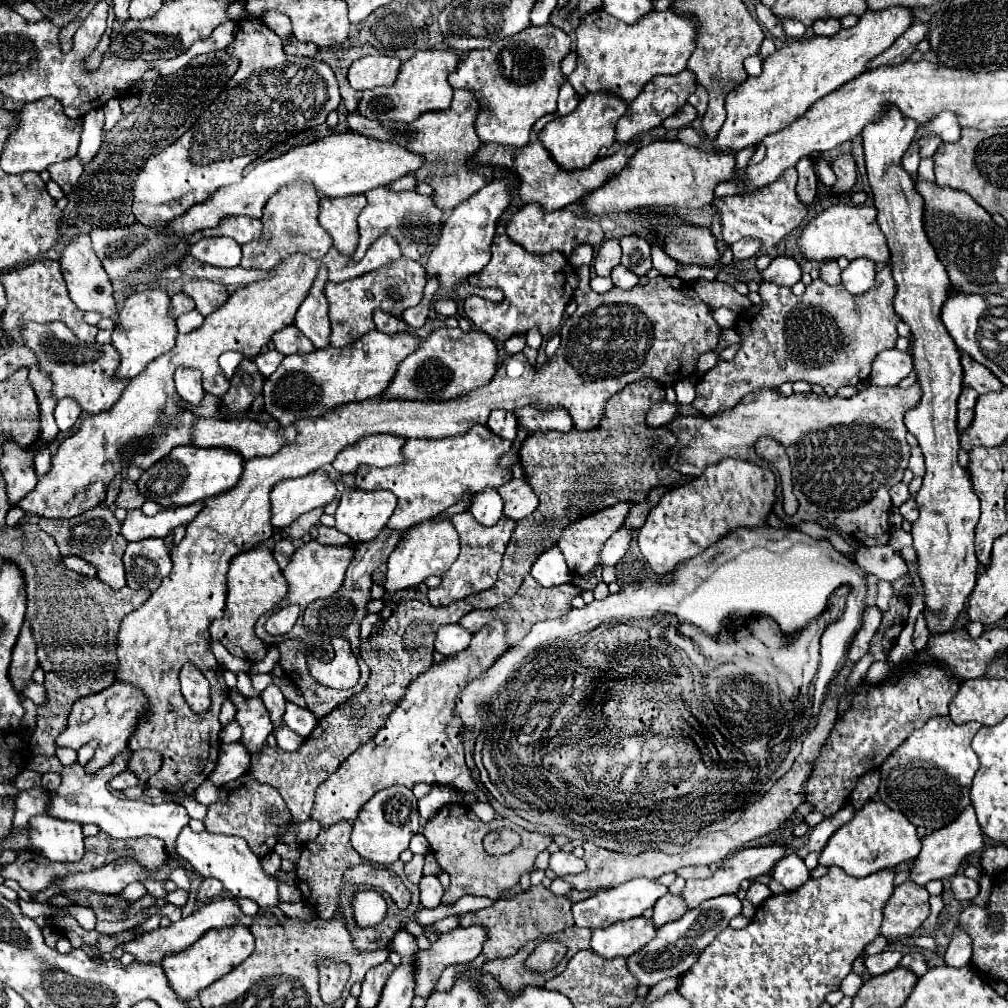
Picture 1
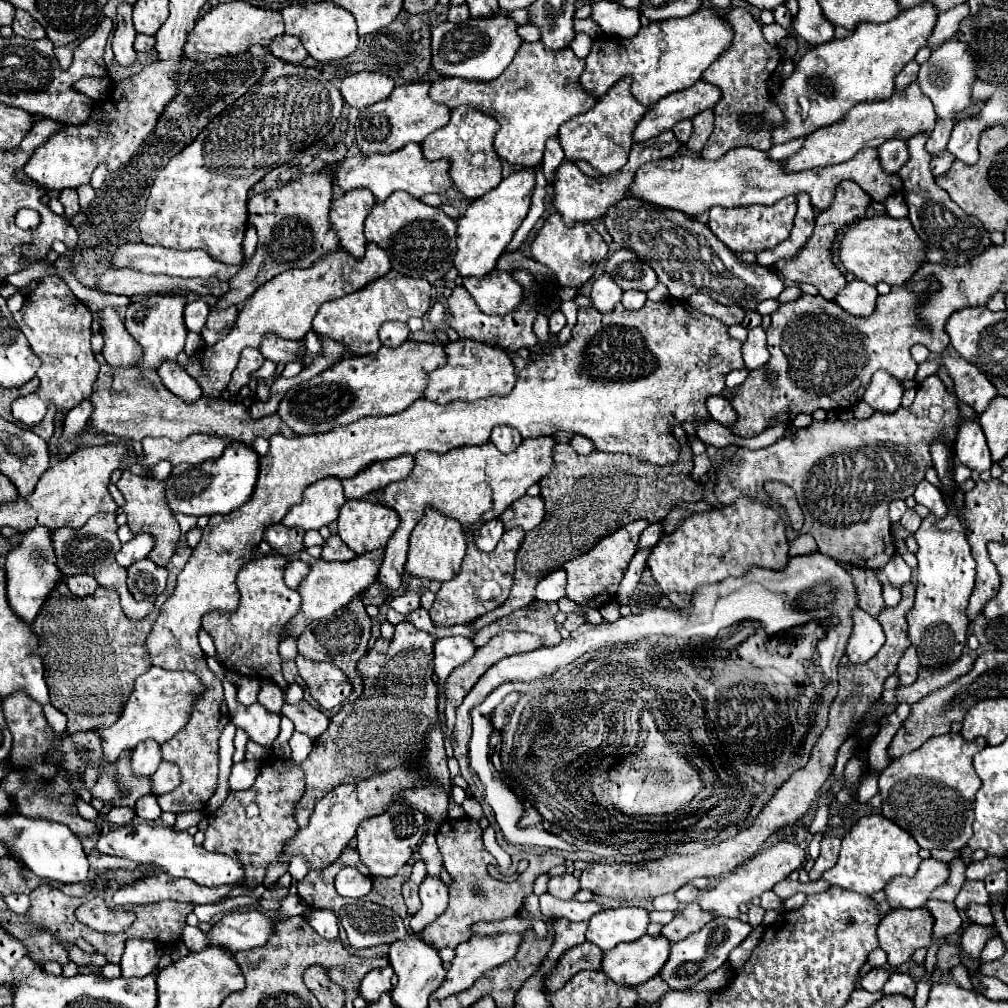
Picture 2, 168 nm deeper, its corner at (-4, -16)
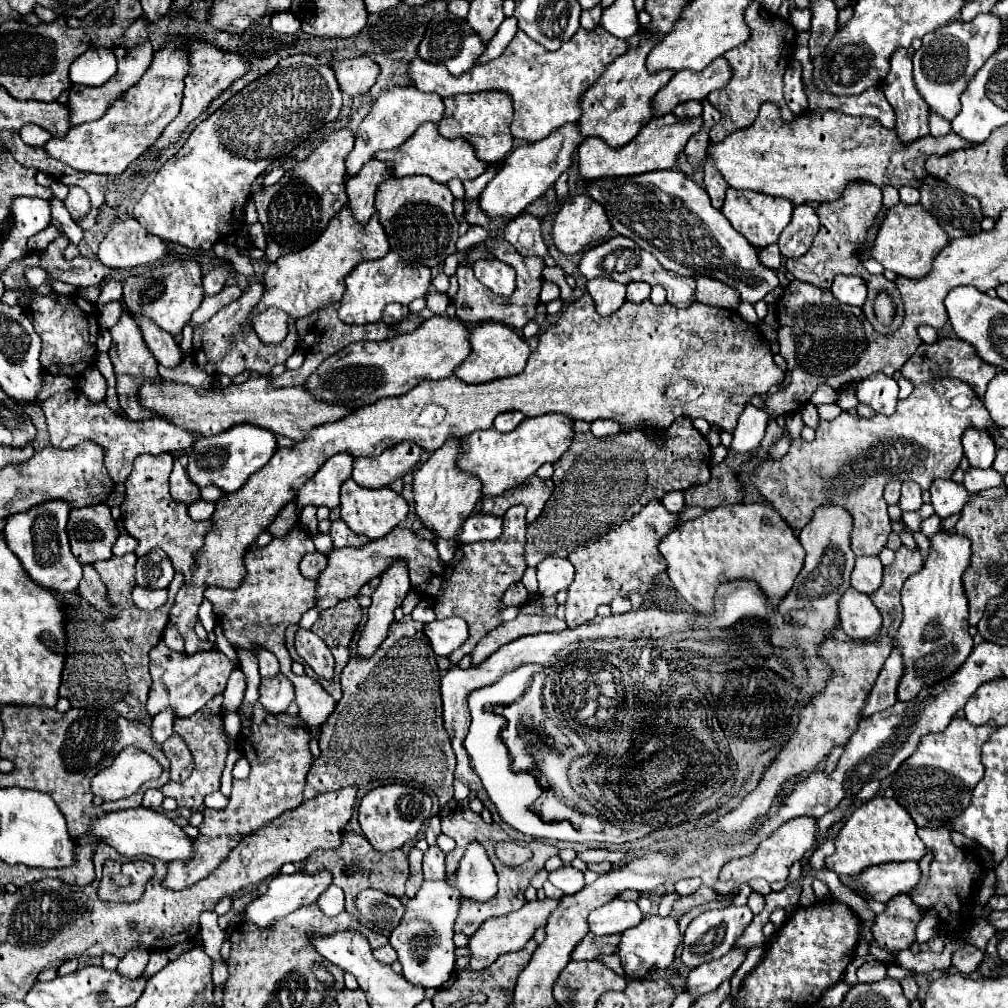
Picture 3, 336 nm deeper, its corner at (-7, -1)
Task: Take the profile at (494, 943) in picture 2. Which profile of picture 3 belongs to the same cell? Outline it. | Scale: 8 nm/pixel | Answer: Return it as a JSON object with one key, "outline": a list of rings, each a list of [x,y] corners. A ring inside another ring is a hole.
{"outline":[[[544,899],[544,901],[534,901],[534,903],[526,903],[522,909],[512,911],[508,915],[502,917],[492,917],[488,921],[484,921],[478,931],[474,935],[470,935],[468,939],[468,951],[470,951],[470,961],[466,971],[482,971],[486,967],[490,967],[502,953],[510,953],[510,951],[520,951],[528,939],[532,939],[534,931],[542,925],[546,925],[548,915],[556,909],[554,899]]]}

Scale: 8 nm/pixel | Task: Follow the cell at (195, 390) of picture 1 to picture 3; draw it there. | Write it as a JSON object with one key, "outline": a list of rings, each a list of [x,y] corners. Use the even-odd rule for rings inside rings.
{"outline":[[[136,319],[136,321],[140,325],[144,341],[146,341],[148,349],[152,349],[156,361],[168,369],[178,367],[182,363],[182,349],[174,341],[174,337],[148,319]]]}

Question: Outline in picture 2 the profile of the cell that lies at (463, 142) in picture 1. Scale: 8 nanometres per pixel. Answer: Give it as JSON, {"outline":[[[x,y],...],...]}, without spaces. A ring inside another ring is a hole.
{"outline":[[[459,106],[455,110],[451,110],[451,120],[447,126],[443,126],[441,130],[435,130],[433,134],[429,134],[423,142],[423,154],[427,160],[439,160],[439,158],[447,158],[451,162],[449,174],[453,178],[455,188],[465,196],[465,198],[479,198],[485,192],[493,190],[499,182],[501,182],[501,158],[495,154],[493,148],[493,138],[499,130],[499,122],[489,116],[483,114],[475,108],[469,106]]]}

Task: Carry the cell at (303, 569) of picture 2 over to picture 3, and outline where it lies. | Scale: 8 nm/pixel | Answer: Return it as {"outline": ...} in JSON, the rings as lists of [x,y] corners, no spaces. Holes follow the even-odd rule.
{"outline":[[[314,551],[314,553],[308,553],[306,557],[302,557],[300,573],[308,579],[316,579],[318,573],[324,569],[324,565],[326,565],[326,555]]]}

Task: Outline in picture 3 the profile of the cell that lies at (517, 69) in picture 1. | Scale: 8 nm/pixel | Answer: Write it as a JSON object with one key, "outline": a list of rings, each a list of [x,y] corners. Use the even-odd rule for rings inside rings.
{"outline":[[[596,27],[592,31],[578,29],[572,41],[566,41],[558,51],[548,51],[540,43],[532,41],[522,29],[508,43],[504,53],[460,77],[454,77],[444,69],[444,65],[428,63],[416,57],[410,63],[410,79],[420,91],[438,93],[440,97],[452,97],[460,93],[478,93],[478,91],[504,91],[512,97],[514,103],[514,119],[510,125],[512,137],[536,143],[556,131],[560,125],[576,123],[580,117],[578,101],[584,91],[588,91],[606,67],[618,57],[626,53],[624,39],[610,35],[604,27]]]}

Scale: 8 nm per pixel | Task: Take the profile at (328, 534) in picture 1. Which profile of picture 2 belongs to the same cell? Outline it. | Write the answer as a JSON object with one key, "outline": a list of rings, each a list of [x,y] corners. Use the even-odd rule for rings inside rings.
{"outline":[[[333,534],[331,538],[325,540],[323,544],[323,560],[339,560],[339,562],[347,562],[347,560],[353,560],[357,554],[343,542],[339,540],[337,534]]]}

